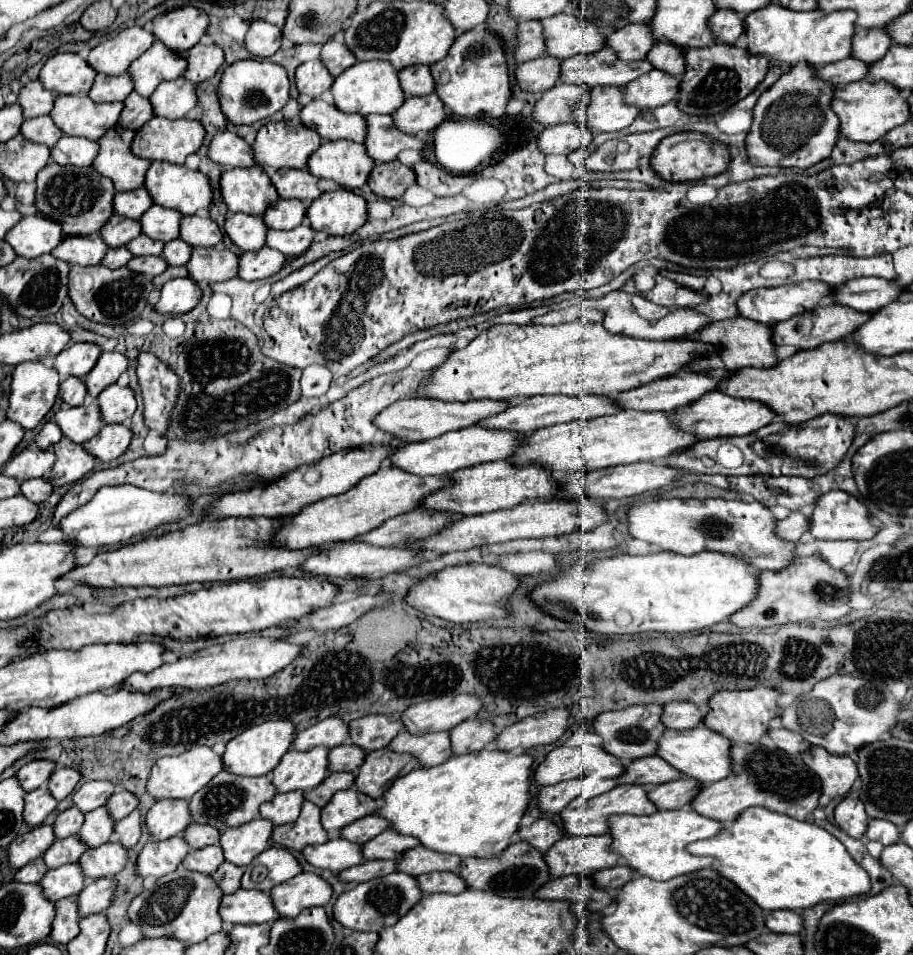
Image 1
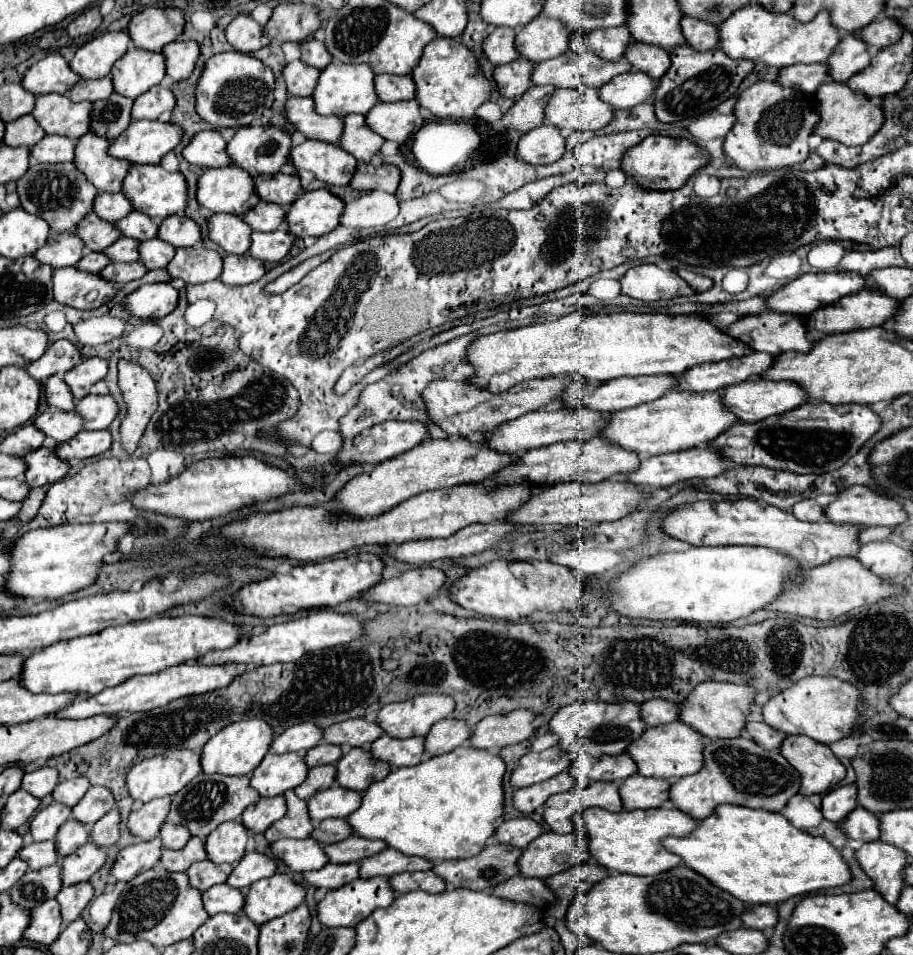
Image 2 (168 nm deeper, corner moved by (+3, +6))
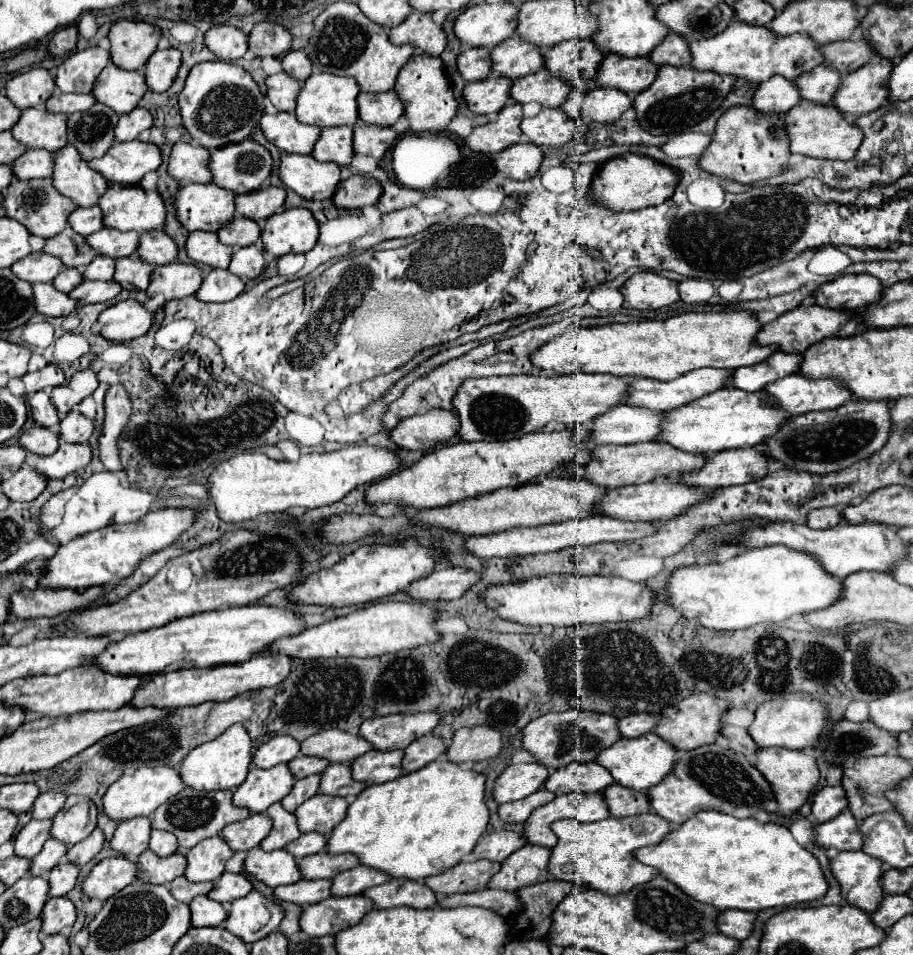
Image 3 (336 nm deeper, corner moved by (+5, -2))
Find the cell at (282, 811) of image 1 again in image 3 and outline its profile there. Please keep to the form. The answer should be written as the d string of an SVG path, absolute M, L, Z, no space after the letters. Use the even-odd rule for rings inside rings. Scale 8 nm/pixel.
M266 813L250 815L244 821L232 823L220 831L220 837L230 845L232 851L248 851L260 845L260 841L270 833L272 821Z

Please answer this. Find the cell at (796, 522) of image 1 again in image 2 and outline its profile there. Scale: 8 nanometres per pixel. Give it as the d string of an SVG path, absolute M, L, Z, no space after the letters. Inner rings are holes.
M804 499L798 505L794 505L792 515L798 517L800 521L824 521L826 519L822 507L818 507L814 499Z

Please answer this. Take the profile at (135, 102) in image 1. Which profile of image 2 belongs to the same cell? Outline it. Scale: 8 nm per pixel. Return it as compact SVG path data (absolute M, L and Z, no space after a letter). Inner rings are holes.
M112 93L106 101L96 101L94 109L92 109L92 131L98 133L100 137L108 137L110 141L116 139L122 131L126 131L126 127L130 125L132 117L132 105L134 99L130 97L122 97L120 93Z

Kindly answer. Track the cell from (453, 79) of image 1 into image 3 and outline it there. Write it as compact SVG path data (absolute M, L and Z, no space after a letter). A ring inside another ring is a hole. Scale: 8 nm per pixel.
M414 53L410 61L400 69L394 91L404 105L404 117L410 121L410 131L414 133L440 133L456 115L458 101L452 95L442 61L438 57Z

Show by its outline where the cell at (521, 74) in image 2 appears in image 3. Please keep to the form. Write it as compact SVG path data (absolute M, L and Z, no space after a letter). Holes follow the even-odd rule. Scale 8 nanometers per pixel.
M488 77L484 81L468 83L462 89L462 97L472 113L490 115L490 113L498 113L506 105L510 87L512 87L512 81L504 77L496 77L496 79Z

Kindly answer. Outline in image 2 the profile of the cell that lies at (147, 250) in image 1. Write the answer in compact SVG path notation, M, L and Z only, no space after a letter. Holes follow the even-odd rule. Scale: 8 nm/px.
M120 237L104 253L110 255L110 261L138 261L138 245L140 243L132 241L132 237Z

